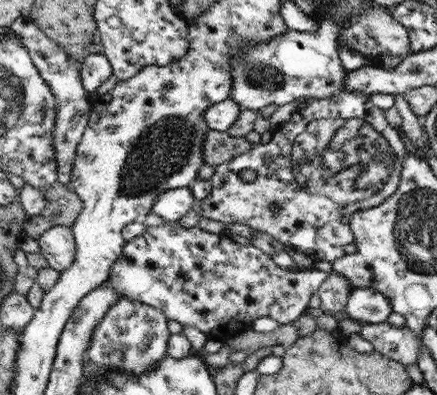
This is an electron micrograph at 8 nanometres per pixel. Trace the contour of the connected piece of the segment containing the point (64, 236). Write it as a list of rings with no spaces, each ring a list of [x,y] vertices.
[[[53,226],[38,239],[40,253],[48,260],[49,267],[60,274],[76,260],[73,233],[71,226]]]

